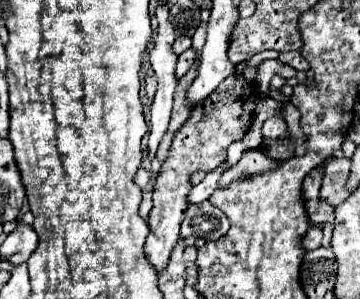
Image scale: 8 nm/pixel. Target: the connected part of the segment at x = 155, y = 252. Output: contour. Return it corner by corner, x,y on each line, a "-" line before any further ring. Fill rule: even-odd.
230,74
220,86
204,100
196,110
190,112
188,120
176,132
168,158
162,162
154,184
154,208
148,216
150,234
146,238
146,258
160,274
164,266
168,266
168,258
172,248
180,238
180,224
184,220
184,210
188,208
188,192
190,192
190,174
196,171
209,172
218,168
226,160
226,150
232,142
238,142
246,136
252,126
252,114
256,110
258,90
254,82
246,80
242,74

